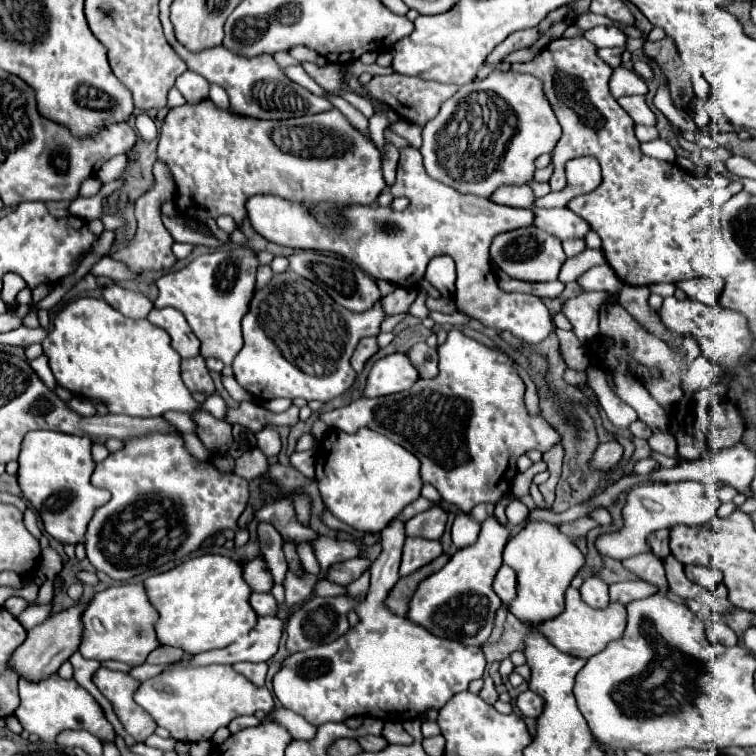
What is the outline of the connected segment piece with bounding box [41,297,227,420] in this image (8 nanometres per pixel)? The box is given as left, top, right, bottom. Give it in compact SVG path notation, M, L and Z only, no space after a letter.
M83 297L69 303L63 311L59 311L59 315L53 321L53 331L47 335L47 339L41 345L45 357L49 359L49 367L61 387L69 391L75 389L89 399L101 401L113 415L123 413L131 417L159 417L175 409L187 415L193 415L195 411L208 411L214 417L225 420L227 405L219 395L211 397L205 403L193 399L193 395L189 393L189 389L181 379L181 367L179 367L181 357L171 347L171 339L161 327L151 325L147 319L141 321L125 319L117 309L109 307L103 299Z

